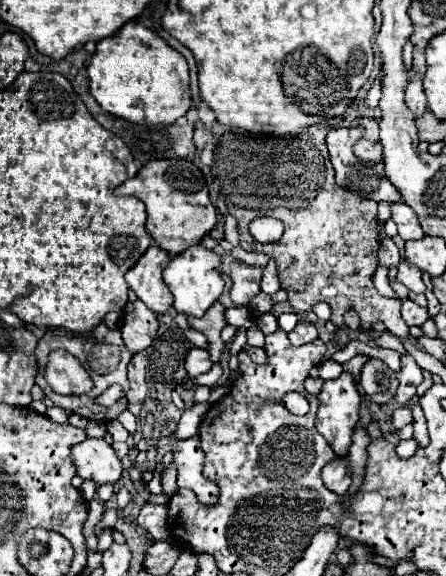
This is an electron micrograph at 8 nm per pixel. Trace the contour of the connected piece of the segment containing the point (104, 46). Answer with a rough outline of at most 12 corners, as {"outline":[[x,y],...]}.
{"outline":[[124,24],[96,44],[88,78],[102,110],[174,124],[192,104],[188,62]]}

